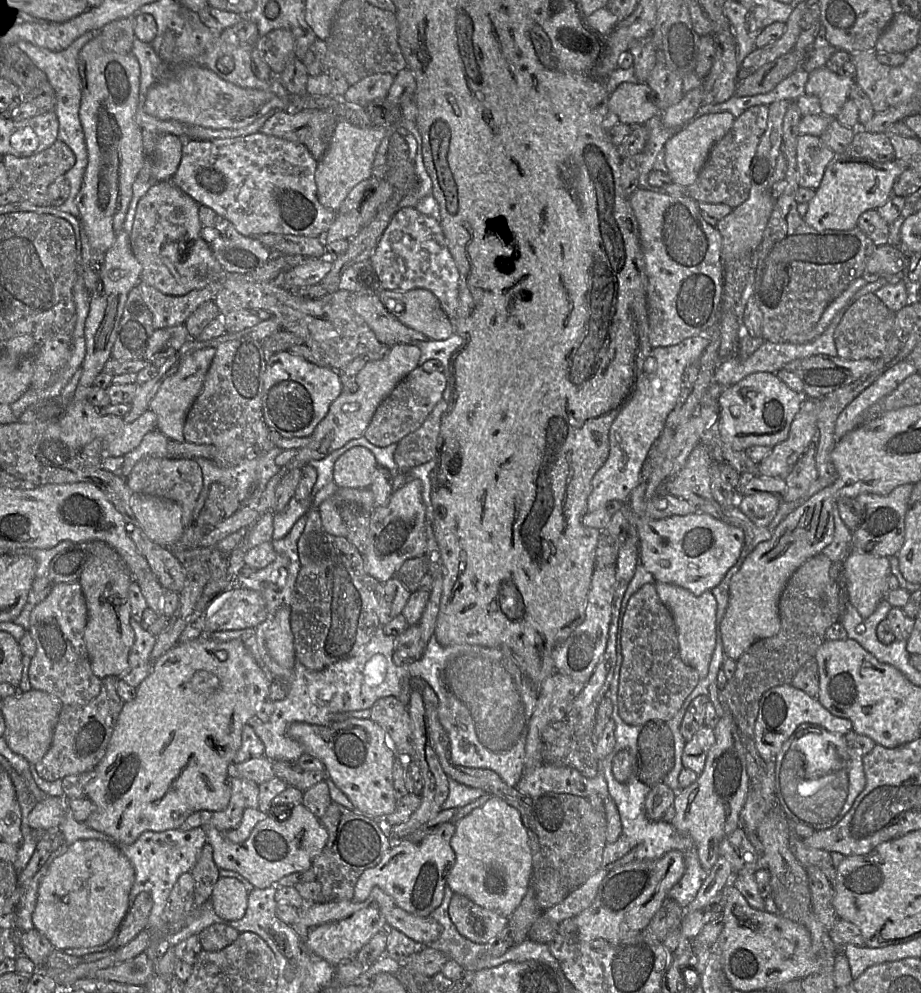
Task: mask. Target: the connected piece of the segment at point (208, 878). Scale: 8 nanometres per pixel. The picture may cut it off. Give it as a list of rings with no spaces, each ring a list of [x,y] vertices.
[[[206,843],[201,851],[197,863],[189,872],[195,883],[195,904],[202,906],[211,899],[211,895],[220,878],[219,868],[214,862],[213,847]]]

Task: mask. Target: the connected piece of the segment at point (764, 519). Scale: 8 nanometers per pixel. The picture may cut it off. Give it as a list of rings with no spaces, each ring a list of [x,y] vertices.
[[[759,492],[743,497],[740,509],[756,525],[768,527],[776,516],[783,499],[783,494]]]

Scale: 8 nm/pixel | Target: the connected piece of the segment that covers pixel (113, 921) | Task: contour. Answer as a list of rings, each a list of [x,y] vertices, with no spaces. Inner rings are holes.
[[[78,840],[53,860],[39,884],[32,914],[34,929],[62,951],[103,945],[117,933],[129,910],[134,880],[135,869],[117,844]]]

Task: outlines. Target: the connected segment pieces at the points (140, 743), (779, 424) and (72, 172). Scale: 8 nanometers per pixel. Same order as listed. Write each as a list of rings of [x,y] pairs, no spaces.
[[[209,636],[201,639],[178,643],[161,656],[152,667],[150,674],[140,683],[133,700],[124,703],[116,726],[109,740],[104,757],[99,761],[95,777],[85,787],[85,797],[94,805],[94,810],[85,824],[93,830],[102,832],[119,844],[133,844],[144,832],[164,832],[179,829],[184,821],[198,811],[219,812],[225,810],[230,801],[228,769],[241,746],[243,727],[256,716],[259,705],[268,699],[270,681],[259,667],[248,648],[239,640],[219,642]]]
[[[756,372],[734,385],[723,387],[718,398],[722,439],[735,450],[753,446],[774,447],[787,439],[800,409],[802,395],[788,387],[776,374],[768,372]]]
[[[86,32],[72,42],[66,49],[51,51],[33,44],[22,42],[18,48],[25,53],[32,62],[48,77],[56,95],[55,113],[59,122],[58,140],[66,144],[75,156],[75,164],[64,175],[69,183],[70,192],[65,203],[58,207],[60,211],[69,213],[80,221],[80,214],[76,206],[76,196],[81,188],[83,176],[88,163],[88,154],[83,128],[79,118],[81,99],[81,80],[78,72],[77,58],[80,50],[93,38],[96,32]]]

